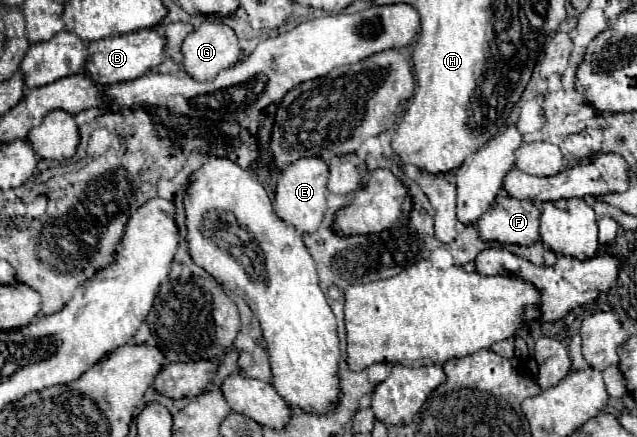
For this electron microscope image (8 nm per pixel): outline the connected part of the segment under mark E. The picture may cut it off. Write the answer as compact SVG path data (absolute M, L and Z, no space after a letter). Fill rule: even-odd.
M300 158L290 164L278 178L274 210L280 220L292 224L296 230L304 234L312 234L320 228L326 212L326 182L328 182L328 168L320 158Z

